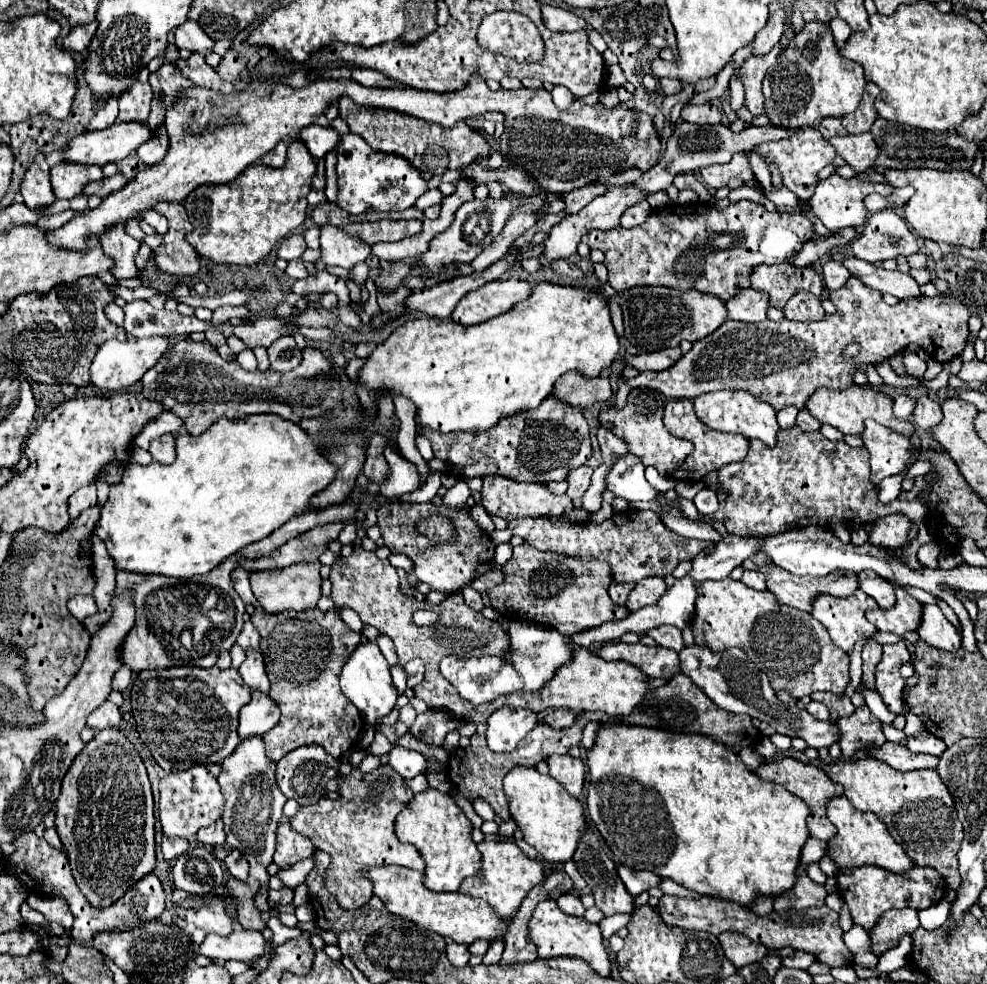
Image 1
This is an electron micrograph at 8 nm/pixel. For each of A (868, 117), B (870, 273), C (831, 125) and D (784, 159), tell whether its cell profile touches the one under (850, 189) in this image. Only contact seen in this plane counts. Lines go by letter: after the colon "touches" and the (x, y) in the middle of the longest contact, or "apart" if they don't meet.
A: apart
B: apart
C: apart
D: touches (814, 191)

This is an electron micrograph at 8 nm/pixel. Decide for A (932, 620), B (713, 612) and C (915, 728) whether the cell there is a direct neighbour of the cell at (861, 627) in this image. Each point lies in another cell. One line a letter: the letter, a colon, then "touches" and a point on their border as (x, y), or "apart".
A: apart
B: touches (828, 633)
C: apart

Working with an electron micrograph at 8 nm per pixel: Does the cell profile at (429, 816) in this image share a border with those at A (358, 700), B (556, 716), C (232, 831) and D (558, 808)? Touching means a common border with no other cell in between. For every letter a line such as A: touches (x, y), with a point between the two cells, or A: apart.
A: apart
B: apart
C: apart
D: apart

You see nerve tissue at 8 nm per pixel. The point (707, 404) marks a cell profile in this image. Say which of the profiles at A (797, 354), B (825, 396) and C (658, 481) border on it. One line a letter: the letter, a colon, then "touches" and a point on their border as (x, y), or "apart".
A: touches (742, 390)
B: apart
C: apart

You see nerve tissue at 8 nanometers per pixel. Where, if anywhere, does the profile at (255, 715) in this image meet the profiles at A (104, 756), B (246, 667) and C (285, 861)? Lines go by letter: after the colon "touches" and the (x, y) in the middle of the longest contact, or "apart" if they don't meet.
A: apart
B: touches (260, 691)
C: apart

